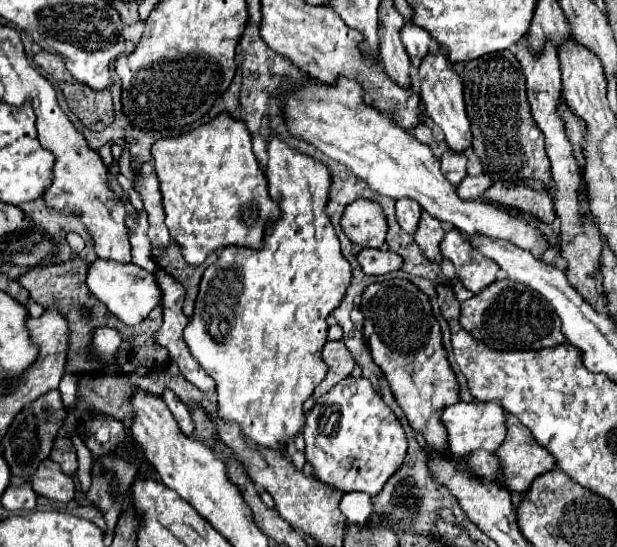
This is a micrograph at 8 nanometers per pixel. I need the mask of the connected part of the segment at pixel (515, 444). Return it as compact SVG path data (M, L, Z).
M507 415L507 437L497 449L497 455L503 465L503 483L513 493L527 491L533 479L557 467L555 457L513 415Z

